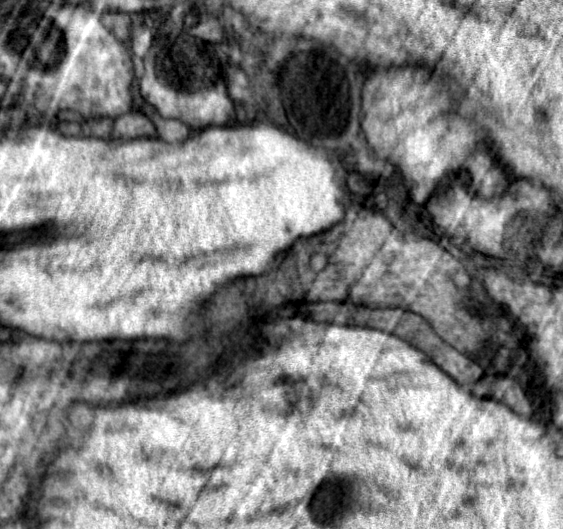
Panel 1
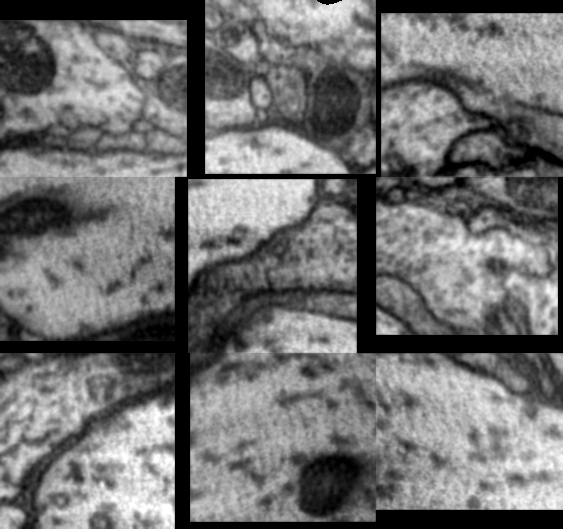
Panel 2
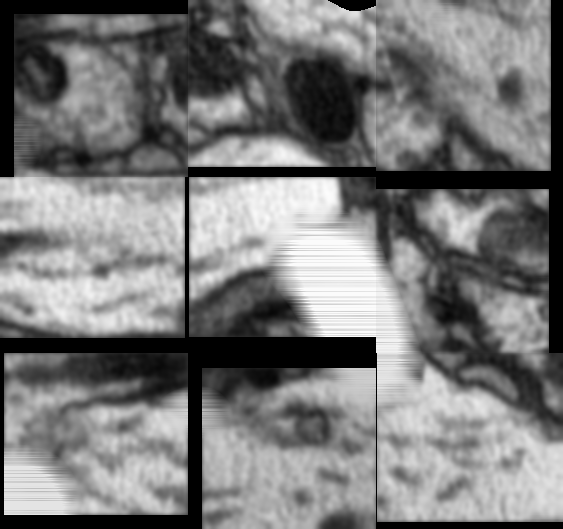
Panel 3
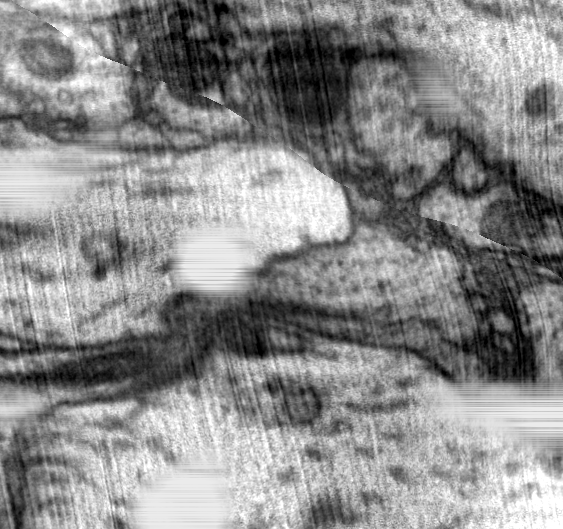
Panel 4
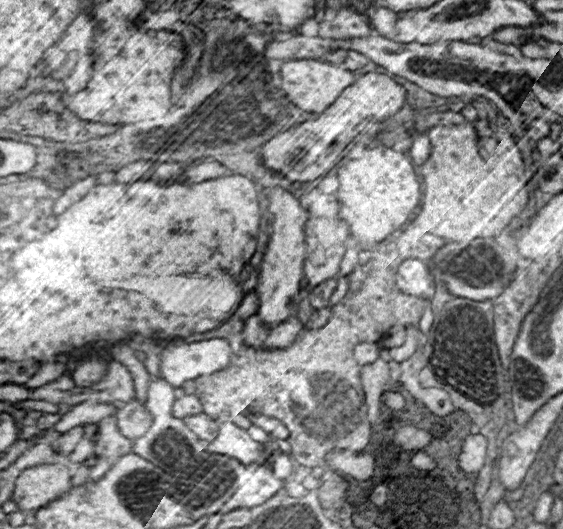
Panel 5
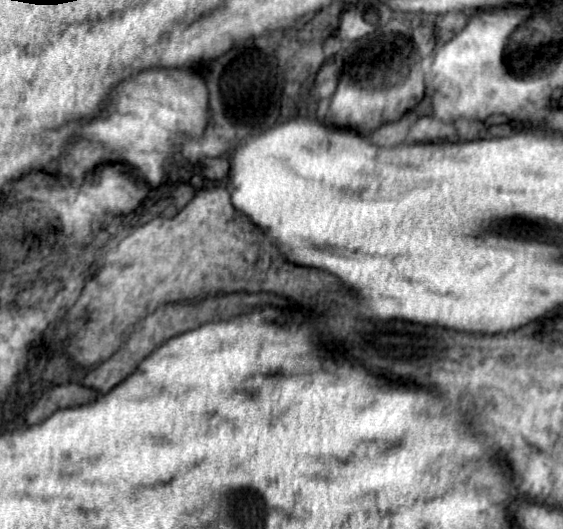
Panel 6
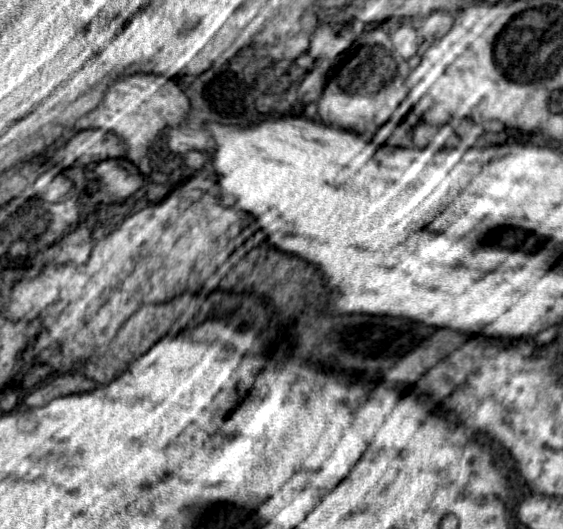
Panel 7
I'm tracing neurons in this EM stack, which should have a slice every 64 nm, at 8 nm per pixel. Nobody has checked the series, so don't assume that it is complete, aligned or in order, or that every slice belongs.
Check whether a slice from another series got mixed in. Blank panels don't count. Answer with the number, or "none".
5

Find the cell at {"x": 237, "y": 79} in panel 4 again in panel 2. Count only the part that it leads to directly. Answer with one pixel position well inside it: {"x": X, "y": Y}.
{"x": 262, "y": 97}

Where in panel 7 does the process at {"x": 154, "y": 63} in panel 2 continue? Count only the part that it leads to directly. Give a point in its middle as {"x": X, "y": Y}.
{"x": 404, "y": 38}

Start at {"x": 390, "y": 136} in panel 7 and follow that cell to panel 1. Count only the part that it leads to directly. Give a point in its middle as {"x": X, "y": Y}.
{"x": 173, "y": 131}

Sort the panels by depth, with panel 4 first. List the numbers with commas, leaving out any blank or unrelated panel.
4, 3, 1, 6, 2, 7

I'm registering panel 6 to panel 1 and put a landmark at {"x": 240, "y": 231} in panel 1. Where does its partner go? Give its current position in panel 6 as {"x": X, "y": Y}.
{"x": 321, "y": 230}

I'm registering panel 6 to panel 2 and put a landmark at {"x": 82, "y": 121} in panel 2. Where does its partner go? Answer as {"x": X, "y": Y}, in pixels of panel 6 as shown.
{"x": 474, "y": 109}

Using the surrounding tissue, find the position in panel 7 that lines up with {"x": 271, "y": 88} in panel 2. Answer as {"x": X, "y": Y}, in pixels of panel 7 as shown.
{"x": 297, "y": 85}

